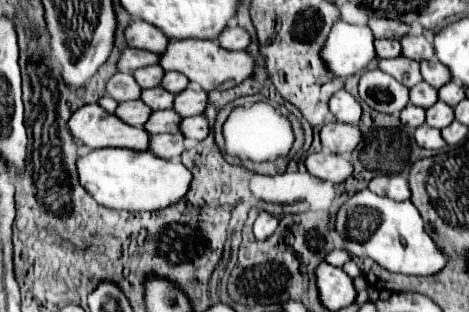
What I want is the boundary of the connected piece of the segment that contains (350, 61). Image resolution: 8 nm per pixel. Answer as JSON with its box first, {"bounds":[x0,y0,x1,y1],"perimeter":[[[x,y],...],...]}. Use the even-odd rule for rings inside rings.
{"bounds":[320,19,374,77],"perimeter":[[[338,19],[320,51],[324,67],[336,77],[350,77],[374,59],[374,35],[366,25],[350,25]]]}

